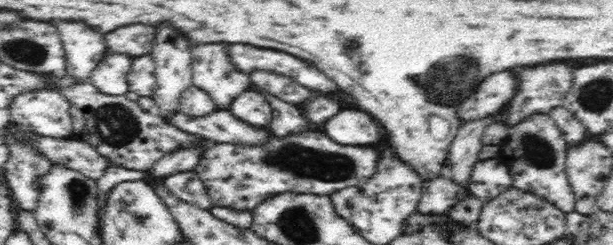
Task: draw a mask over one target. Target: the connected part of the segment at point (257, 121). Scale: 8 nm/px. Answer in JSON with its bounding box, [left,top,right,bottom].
[231,91,271,127]

